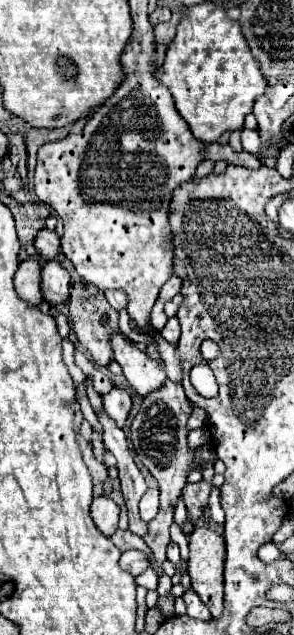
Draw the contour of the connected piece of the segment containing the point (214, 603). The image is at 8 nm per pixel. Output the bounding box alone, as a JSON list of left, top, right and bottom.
[188,526,224,618]

